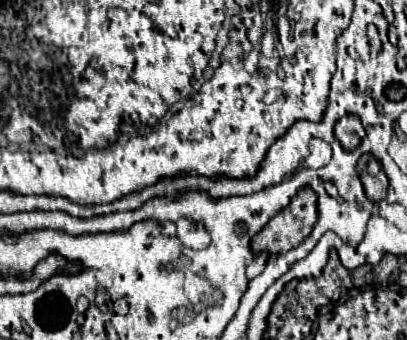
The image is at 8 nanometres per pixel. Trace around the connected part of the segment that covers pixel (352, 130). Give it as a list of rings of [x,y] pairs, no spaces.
[[[345,116],[335,124],[335,138],[341,142],[343,150],[355,150],[363,136],[365,130],[357,116]]]

